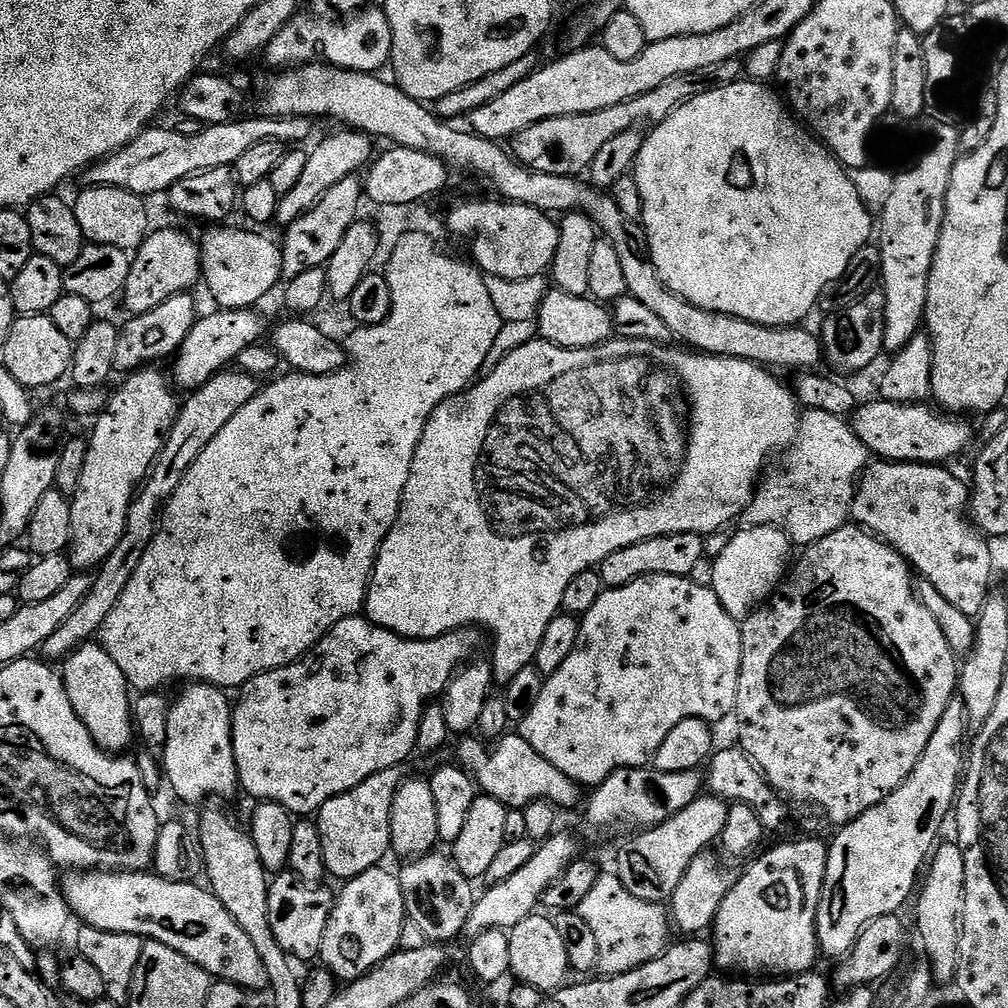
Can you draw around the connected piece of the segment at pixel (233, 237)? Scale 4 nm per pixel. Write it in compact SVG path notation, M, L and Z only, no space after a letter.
M212 226L205 234L204 240L199 241L200 245L200 270L203 283L208 283L208 292L217 300L220 308L251 308L259 305L259 300L263 296L268 296L272 292L272 287L276 283L281 283L284 276L284 267L282 266L281 245L276 244L268 236L263 236L263 231L252 230L256 232L247 232L244 228L224 228L228 226Z

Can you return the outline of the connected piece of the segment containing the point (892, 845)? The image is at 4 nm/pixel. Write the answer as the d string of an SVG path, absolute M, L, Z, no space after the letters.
M954 698L946 706L942 718L938 718L938 730L926 742L926 750L914 766L910 778L895 788L880 804L866 810L858 819L843 825L840 832L828 844L828 861L824 875L824 889L820 895L820 905L816 911L816 942L821 953L828 956L845 957L856 945L860 932L880 915L899 913L904 903L913 899L918 888L918 877L931 857L944 828L944 819L949 819L958 799L958 789L962 783L962 773L966 768L966 741L970 736L968 715L964 702Z

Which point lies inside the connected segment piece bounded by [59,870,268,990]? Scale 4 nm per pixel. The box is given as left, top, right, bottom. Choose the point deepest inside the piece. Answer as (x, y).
(212, 938)

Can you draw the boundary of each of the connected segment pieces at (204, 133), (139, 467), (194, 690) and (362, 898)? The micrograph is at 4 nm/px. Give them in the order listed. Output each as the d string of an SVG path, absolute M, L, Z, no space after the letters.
M267 114L249 115L247 118L231 120L225 124L210 124L201 127L200 132L175 132L172 128L149 126L131 142L111 152L103 160L96 161L87 169L87 183L98 188L121 188L133 192L138 197L149 198L155 192L167 193L182 178L195 172L205 172L215 168L232 168L258 142L283 140L304 142L308 136L309 121L302 116L282 116L273 118Z
M152 366L137 370L127 377L128 380L116 393L109 395L103 412L95 417L96 429L88 440L86 466L82 466L82 479L78 481L76 491L71 493L72 509L70 510L70 559L73 569L96 570L118 546L126 528L126 514L137 488L144 482L164 445L164 437L172 429L178 411L178 396L172 393L173 385L169 377L164 376Z
M192 682L188 685L168 710L168 737L162 759L167 787L172 787L184 800L204 802L211 797L208 796L211 792L217 792L220 795L217 797L228 798L224 796L238 788L232 745L233 705L230 700L228 704L224 697L227 695L215 684Z
M384 867L370 868L353 877L335 897L332 913L326 922L319 959L337 981L357 979L401 947L406 921L404 895L399 875Z

